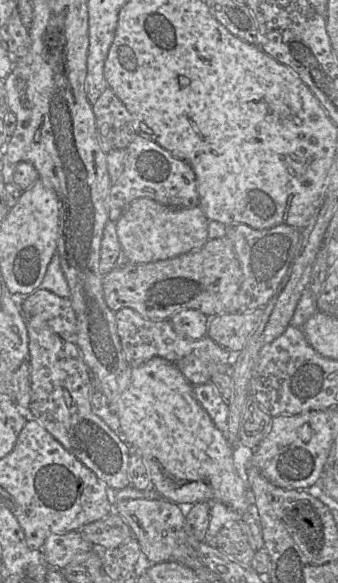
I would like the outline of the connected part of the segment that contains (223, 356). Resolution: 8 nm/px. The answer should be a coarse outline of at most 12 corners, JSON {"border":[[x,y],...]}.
{"border":[[114,314],[131,368],[158,356],[192,386],[230,375],[229,351],[169,319]]}

